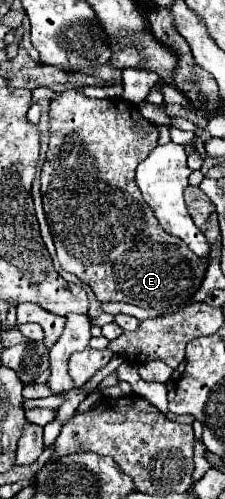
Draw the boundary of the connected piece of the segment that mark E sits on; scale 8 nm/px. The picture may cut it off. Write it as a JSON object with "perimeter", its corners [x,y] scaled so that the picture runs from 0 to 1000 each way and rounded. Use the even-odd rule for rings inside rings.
{"perimeter":[[[298,178],[280,186],[253,186],[227,198],[227,210],[218,210],[218,271],[227,275],[218,275],[209,319],[200,319],[191,339],[182,339],[173,371],[182,371],[182,391],[191,391],[191,419],[200,419],[209,447],[218,447],[244,495],[253,495],[253,519],[262,519],[271,535],[298,547],[342,551],[378,571],[396,571],[413,579],[413,587],[422,587],[440,607],[484,607],[484,603],[493,607],[591,607],[591,611],[618,611],[636,619],[662,619],[662,615],[724,619],[724,615],[787,615],[804,607],[831,607],[876,587],[876,579],[893,575],[929,523],[876,515],[796,475],[769,475],[742,463],[724,463],[724,455],[707,451],[707,443],[680,431],[671,415],[636,403],[627,383],[618,383],[618,375],[600,367],[600,339],[609,339],[609,331],[698,295],[698,279],[707,279],[698,251],[653,242],[618,226],[609,210],[582,210],[582,206],[564,206],[547,198],[404,198],[404,194],[369,190],[342,178]]]}

